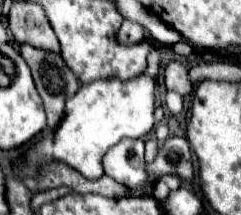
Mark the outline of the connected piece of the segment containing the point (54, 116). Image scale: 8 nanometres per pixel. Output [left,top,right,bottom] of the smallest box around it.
[21,43,81,131]

